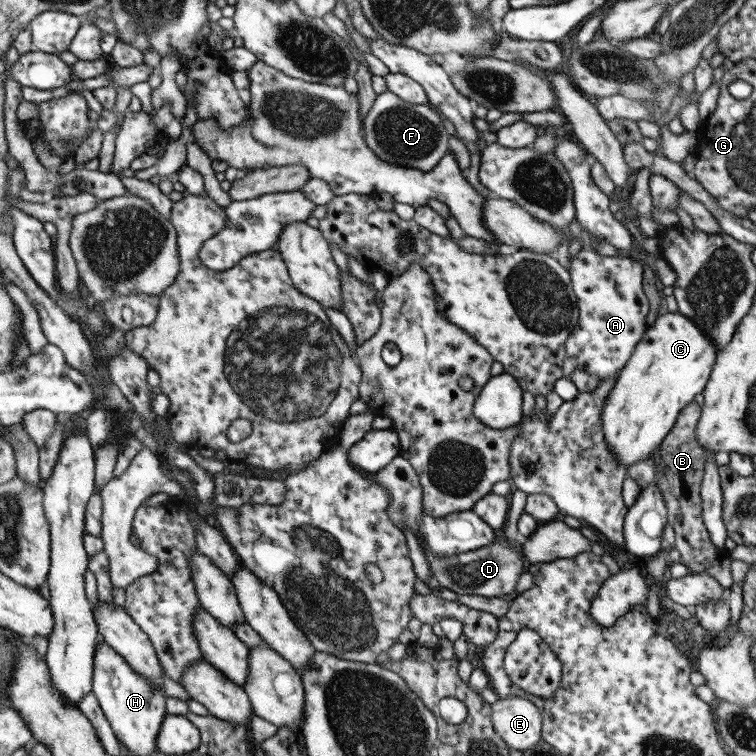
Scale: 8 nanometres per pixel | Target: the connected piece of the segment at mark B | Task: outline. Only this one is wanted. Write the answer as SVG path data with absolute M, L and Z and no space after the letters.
M693 401L679 412L673 428L667 432L659 446L659 463L653 465L654 483L659 489L666 506L666 520L675 533L675 550L678 550L681 563L691 573L705 573L715 579L724 589L732 584L725 548L711 544L709 534L701 516L700 484L705 465L704 451L695 439L695 426L700 416L700 407Z

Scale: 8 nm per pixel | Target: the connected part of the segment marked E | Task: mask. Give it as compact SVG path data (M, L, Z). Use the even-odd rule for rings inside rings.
M525 697L496 699L490 704L490 721L508 748L523 752L539 742L542 719L538 708Z

